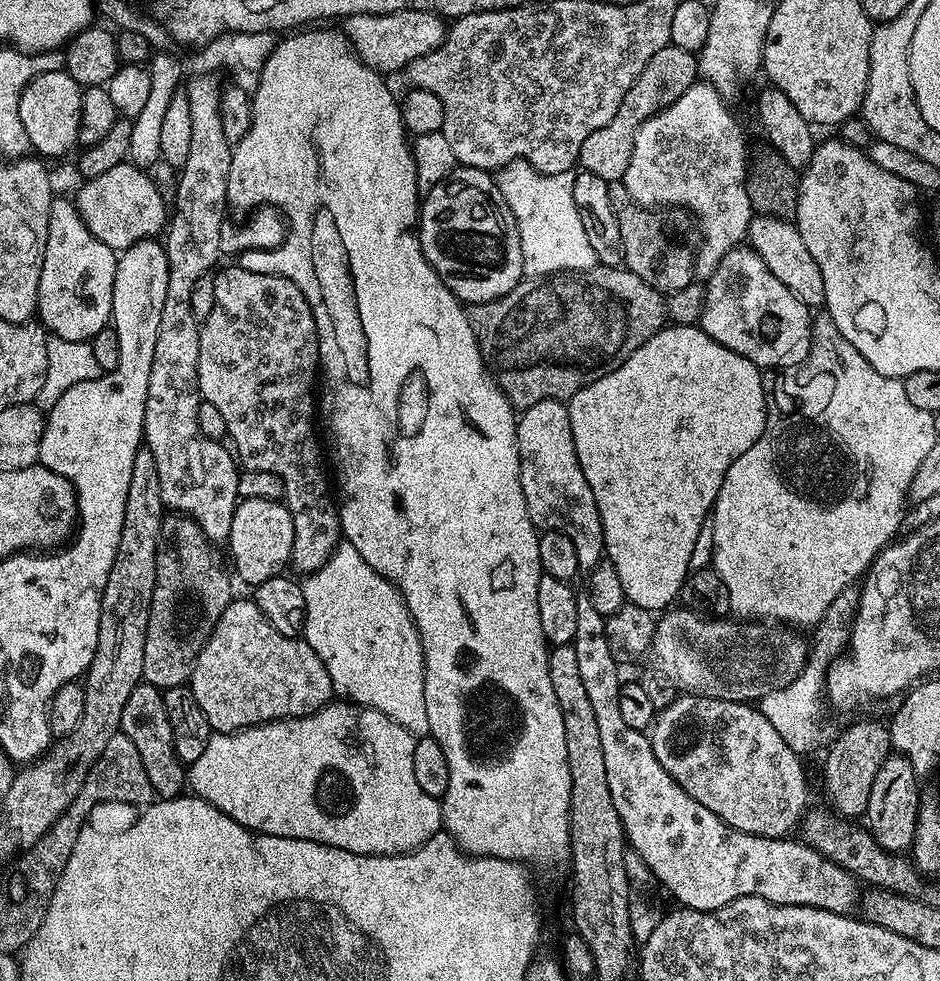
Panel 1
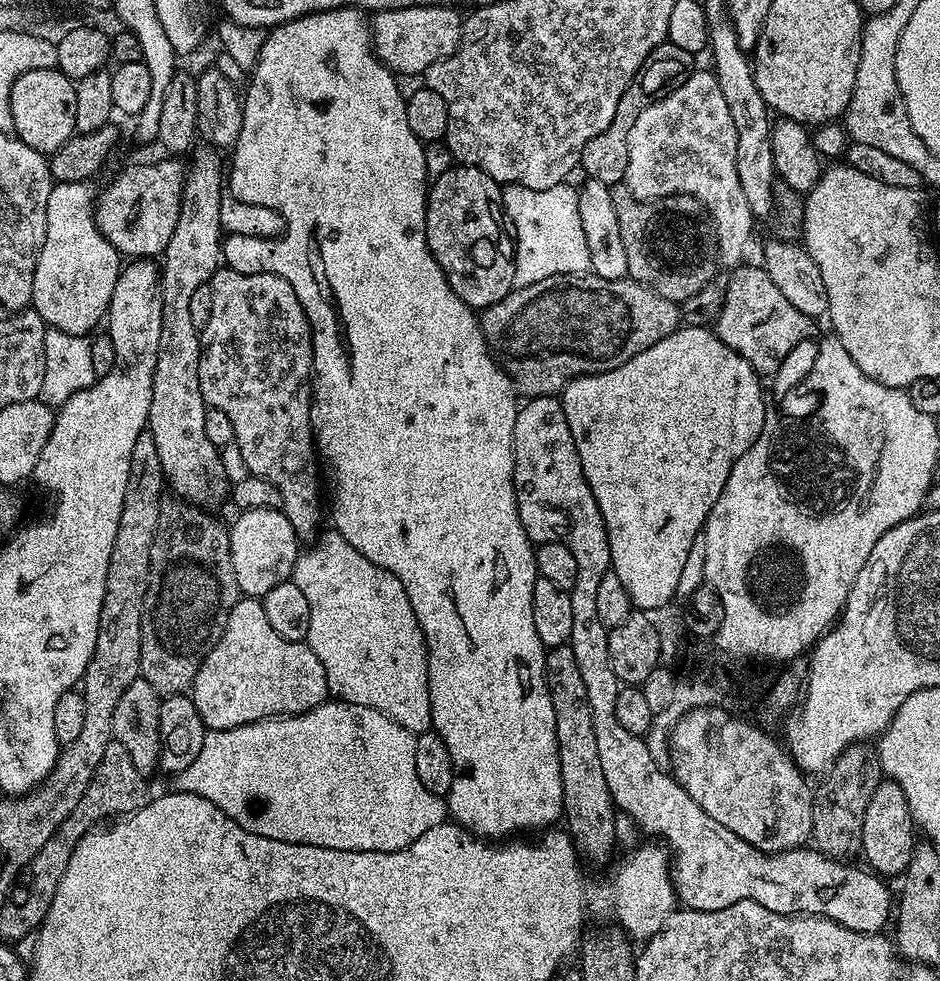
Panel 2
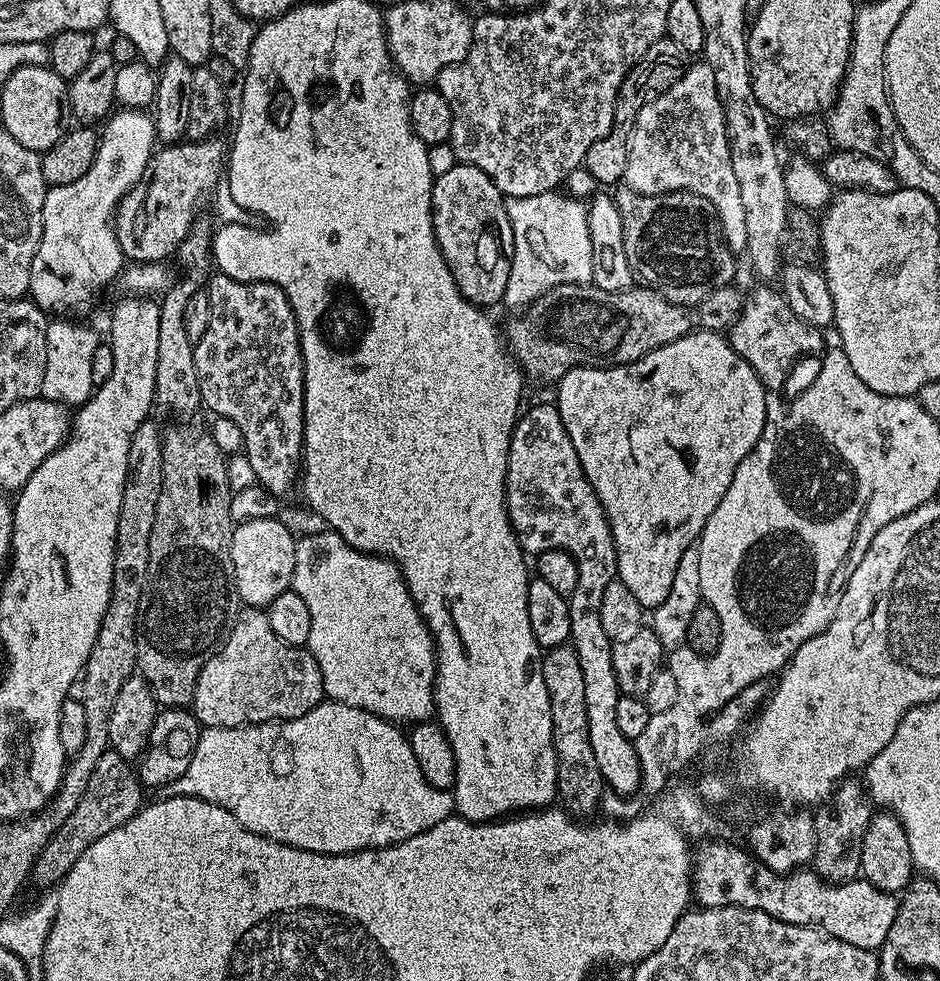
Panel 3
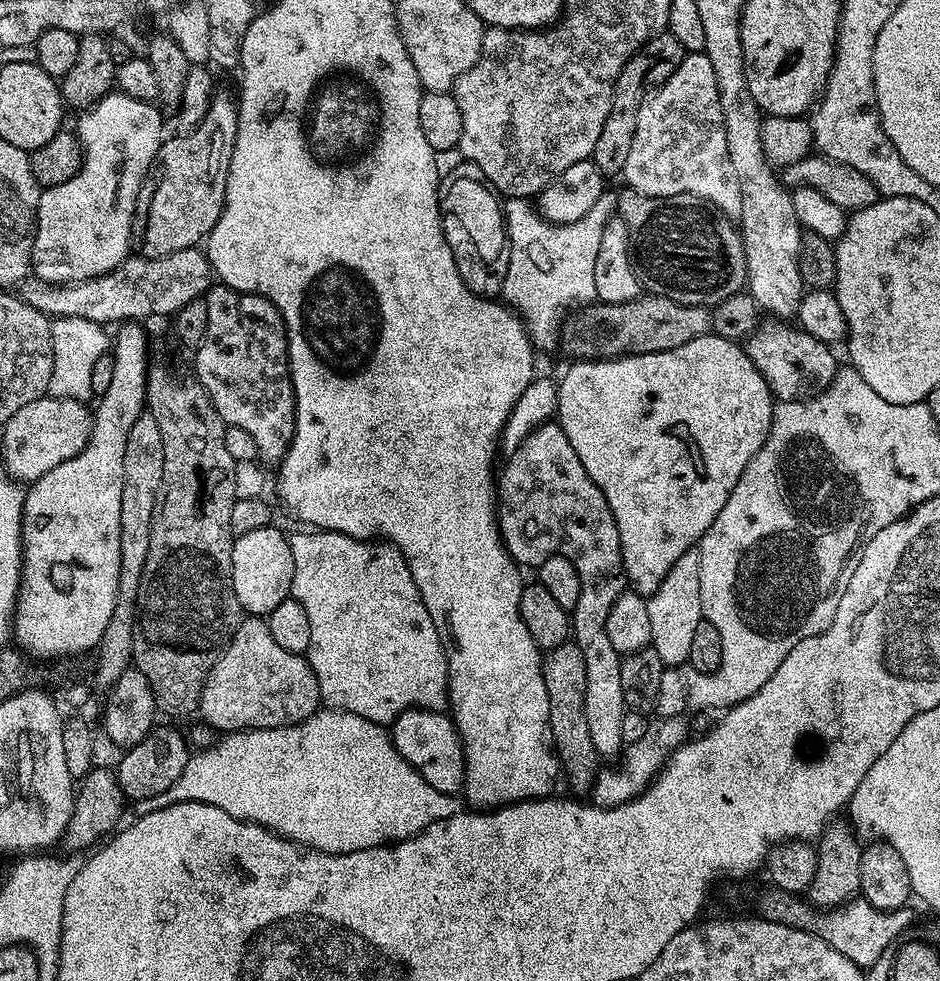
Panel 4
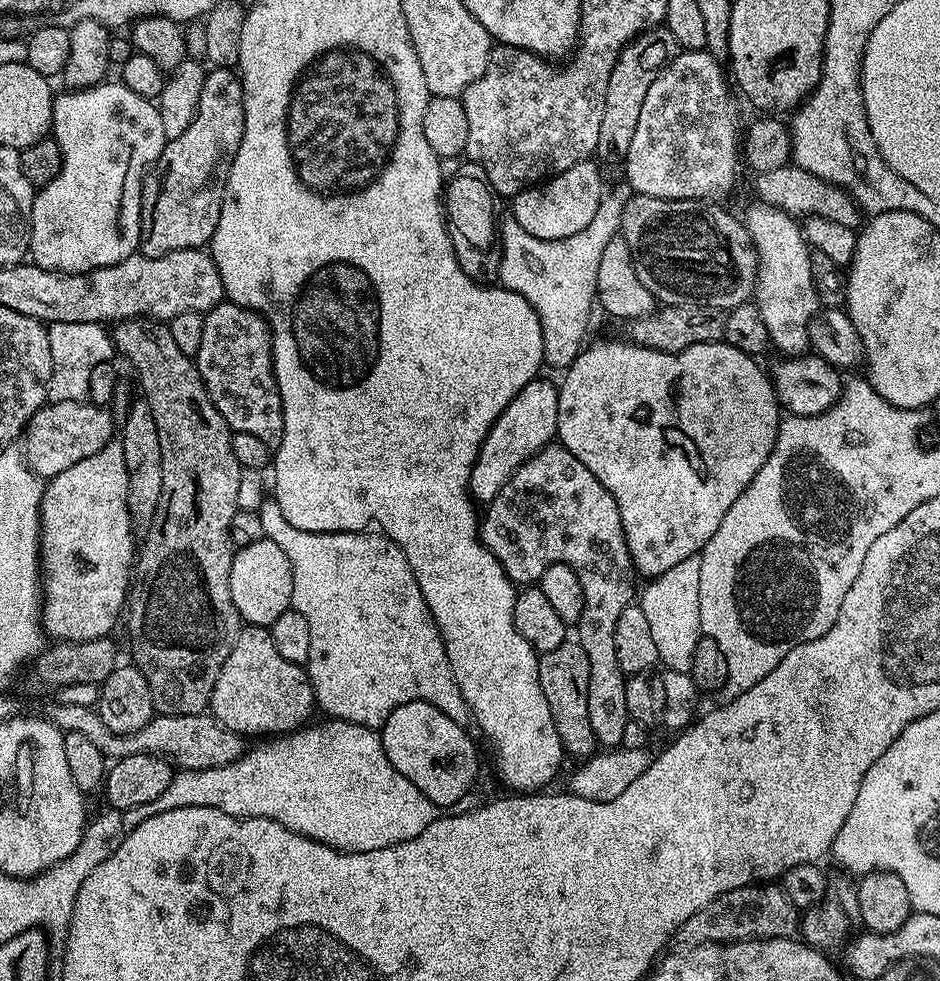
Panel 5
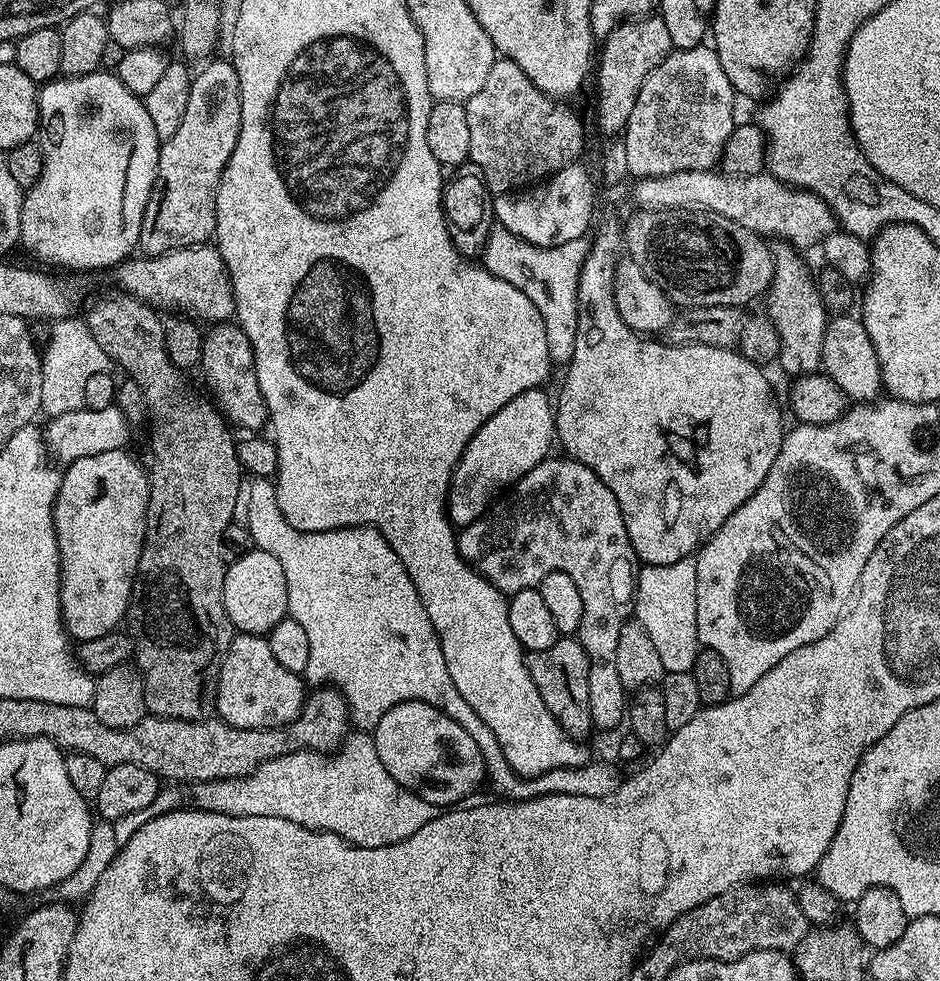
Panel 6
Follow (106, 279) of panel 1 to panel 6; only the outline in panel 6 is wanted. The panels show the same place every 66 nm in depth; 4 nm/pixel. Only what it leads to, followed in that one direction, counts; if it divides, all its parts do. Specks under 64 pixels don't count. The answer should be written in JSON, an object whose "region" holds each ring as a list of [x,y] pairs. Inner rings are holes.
{"region":[[[97,70],[90,74],[82,74],[81,76],[66,76],[61,75],[59,78],[49,80],[39,89],[38,95],[40,97],[40,120],[38,127],[38,143],[40,146],[40,153],[44,155],[44,165],[42,166],[42,174],[38,178],[38,182],[34,182],[34,186],[27,189],[24,194],[24,201],[22,202],[22,226],[20,227],[20,244],[32,256],[37,256],[40,260],[45,260],[48,264],[58,264],[62,268],[108,268],[108,270],[115,269],[116,265],[129,259],[137,251],[140,242],[140,231],[142,230],[142,218],[144,217],[144,207],[150,198],[150,190],[154,186],[154,178],[158,170],[158,158],[160,157],[161,141],[158,134],[154,130],[154,122],[150,122],[150,114],[146,110],[143,99],[135,96],[131,90],[120,81],[119,76],[113,74],[108,70]]]}

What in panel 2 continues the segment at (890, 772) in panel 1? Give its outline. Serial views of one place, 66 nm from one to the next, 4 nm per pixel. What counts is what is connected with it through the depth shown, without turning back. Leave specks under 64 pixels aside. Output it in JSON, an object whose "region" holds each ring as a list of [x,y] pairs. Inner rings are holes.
{"region":[[[890,778],[881,779],[874,790],[874,798],[870,798],[870,806],[866,806],[866,818],[862,818],[860,852],[868,859],[867,867],[881,878],[903,877],[917,843],[918,832],[912,823],[910,806],[906,802],[906,794],[902,794],[902,786]]]}

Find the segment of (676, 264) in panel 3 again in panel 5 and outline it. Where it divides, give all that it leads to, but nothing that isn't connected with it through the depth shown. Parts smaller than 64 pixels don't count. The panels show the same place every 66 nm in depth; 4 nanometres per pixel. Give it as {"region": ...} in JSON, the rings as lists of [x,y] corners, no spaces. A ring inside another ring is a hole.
{"region":[[[639,194],[629,195],[626,206],[622,210],[620,219],[620,232],[624,237],[626,246],[630,246],[630,258],[634,262],[634,274],[638,274],[642,286],[650,290],[653,301],[665,304],[697,304],[698,306],[714,306],[721,310],[737,308],[740,304],[747,304],[753,299],[756,290],[756,271],[758,262],[756,261],[756,251],[754,242],[748,233],[748,227],[744,225],[743,219],[739,215],[731,216],[724,208],[719,208],[716,204],[704,204],[703,199],[699,200],[667,200],[666,198],[654,198],[653,196],[642,196]]]}

